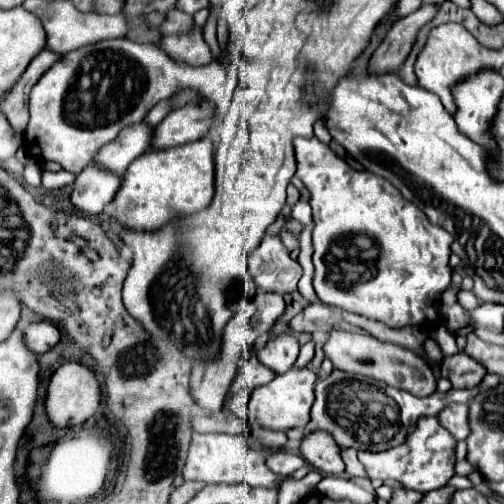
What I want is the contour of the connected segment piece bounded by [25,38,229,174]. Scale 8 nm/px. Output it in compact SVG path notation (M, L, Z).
M115 38L115 40L101 40L83 48L73 50L71 54L65 54L59 58L33 86L31 98L29 98L29 126L25 130L25 148L31 156L39 160L53 160L63 166L63 170L69 170L73 174L79 174L95 156L97 152L117 138L117 134L139 120L145 118L145 114L161 100L171 98L173 94L181 90L197 90L203 98L215 102L217 106L217 118L219 122L223 118L223 112L229 108L229 98L225 98L225 66L221 62L211 62L201 68L191 68L183 64L171 62L163 50L155 44L137 44L129 38Z

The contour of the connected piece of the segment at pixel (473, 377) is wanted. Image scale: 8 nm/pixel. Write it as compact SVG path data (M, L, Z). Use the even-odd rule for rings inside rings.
M461 352L461 354L455 354L455 356L445 356L443 358L441 376L449 378L453 382L453 388L471 390L483 380L485 370L477 360L473 360L465 352Z

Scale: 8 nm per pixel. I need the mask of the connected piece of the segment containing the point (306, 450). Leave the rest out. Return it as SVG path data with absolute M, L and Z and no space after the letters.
M315 430L305 434L305 438L301 440L301 456L323 474L341 476L345 472L341 446L325 430Z

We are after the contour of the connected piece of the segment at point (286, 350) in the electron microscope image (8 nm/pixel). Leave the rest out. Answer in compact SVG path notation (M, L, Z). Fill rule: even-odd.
M289 334L275 336L271 342L267 342L261 350L257 350L257 358L263 366L271 368L277 376L285 374L293 368L299 354L299 342L297 338L291 338Z

